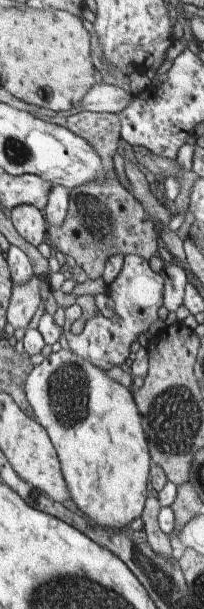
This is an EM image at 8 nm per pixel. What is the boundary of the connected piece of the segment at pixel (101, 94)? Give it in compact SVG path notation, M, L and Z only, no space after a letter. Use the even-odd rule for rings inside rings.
M99 81L85 94L79 108L87 112L118 113L131 104L133 97L134 94L128 93L121 87Z

